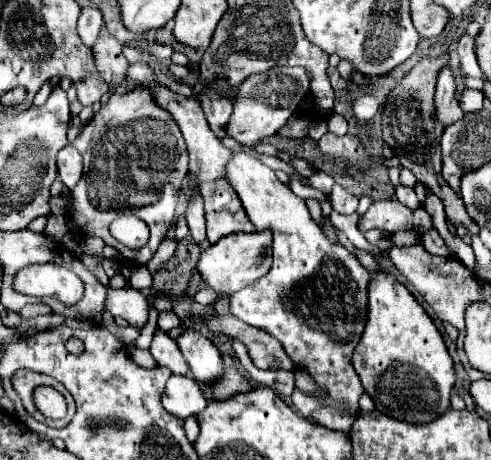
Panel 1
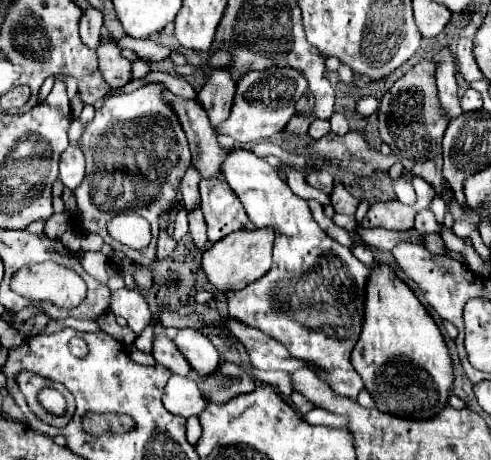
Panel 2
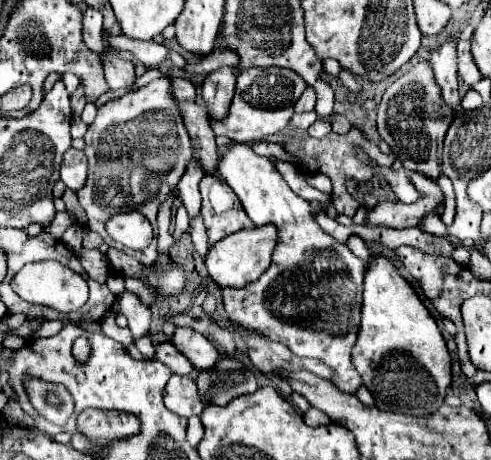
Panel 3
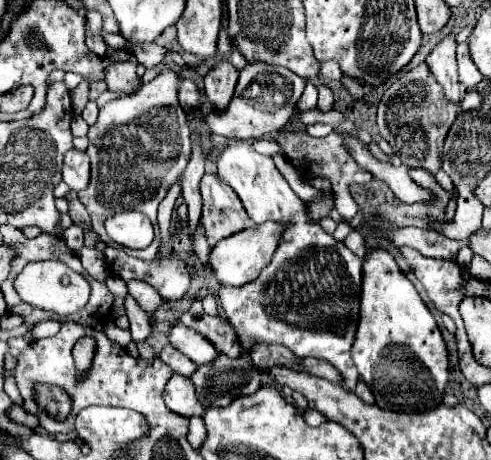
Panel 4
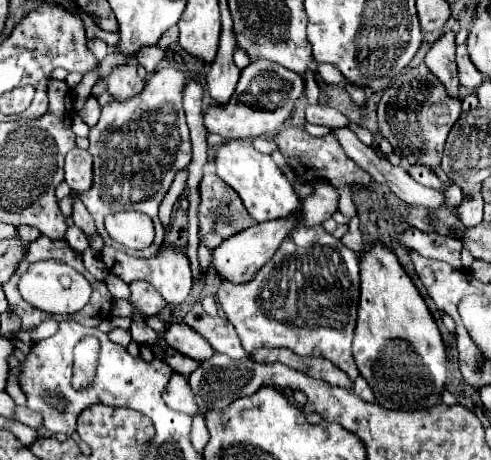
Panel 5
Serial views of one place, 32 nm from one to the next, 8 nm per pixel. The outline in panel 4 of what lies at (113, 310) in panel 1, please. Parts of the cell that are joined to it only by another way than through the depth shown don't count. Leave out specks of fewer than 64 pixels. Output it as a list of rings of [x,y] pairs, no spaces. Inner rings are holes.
[[[126,296],[124,300],[128,318],[130,318],[130,332],[132,332],[132,340],[140,342],[152,336],[152,328],[150,328],[150,314],[144,312],[136,300],[132,300],[132,296]]]

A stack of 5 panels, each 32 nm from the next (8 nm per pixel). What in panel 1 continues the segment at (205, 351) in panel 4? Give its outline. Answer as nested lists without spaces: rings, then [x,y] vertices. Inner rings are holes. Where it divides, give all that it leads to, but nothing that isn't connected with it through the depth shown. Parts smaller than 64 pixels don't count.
[[[188,328],[176,338],[176,344],[190,366],[190,374],[196,380],[210,384],[212,380],[222,376],[224,362],[218,358],[218,348],[212,344],[210,338]]]

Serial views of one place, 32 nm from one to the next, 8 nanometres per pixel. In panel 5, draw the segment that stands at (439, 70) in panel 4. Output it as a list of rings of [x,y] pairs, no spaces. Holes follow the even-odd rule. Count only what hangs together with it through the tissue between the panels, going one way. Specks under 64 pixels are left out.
[[[446,32],[430,46],[426,54],[426,66],[442,80],[450,96],[458,96],[458,70],[454,50],[454,32]]]

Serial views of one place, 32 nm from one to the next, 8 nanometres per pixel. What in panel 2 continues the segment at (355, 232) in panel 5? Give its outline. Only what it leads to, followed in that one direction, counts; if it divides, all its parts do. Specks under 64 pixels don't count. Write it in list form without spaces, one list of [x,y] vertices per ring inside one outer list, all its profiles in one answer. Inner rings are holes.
[[[352,242],[352,252],[368,266],[368,268],[372,268],[374,266],[374,256],[372,256],[372,252],[368,250],[368,248],[364,248],[362,244],[358,244],[358,242]]]

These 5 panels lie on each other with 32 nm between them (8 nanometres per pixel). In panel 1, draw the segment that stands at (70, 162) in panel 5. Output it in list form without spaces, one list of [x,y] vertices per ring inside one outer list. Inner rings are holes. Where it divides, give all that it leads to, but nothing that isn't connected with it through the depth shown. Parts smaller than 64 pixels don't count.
[[[68,144],[58,154],[58,168],[60,168],[60,180],[64,182],[64,186],[74,188],[82,176],[82,154],[72,144]]]

